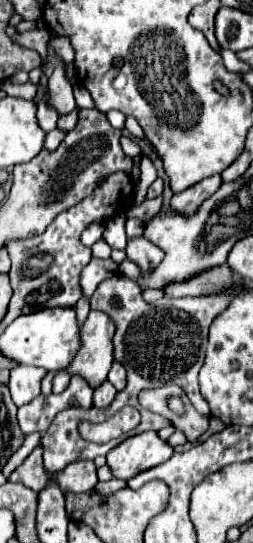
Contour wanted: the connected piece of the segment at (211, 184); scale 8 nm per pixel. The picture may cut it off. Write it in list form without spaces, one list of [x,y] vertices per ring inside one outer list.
[[[213,175],[213,177],[207,177],[203,181],[199,181],[197,185],[189,187],[187,191],[179,193],[179,195],[173,195],[171,199],[171,207],[183,215],[195,215],[195,211],[201,207],[201,203],[205,199],[209,199],[221,185],[221,177],[219,175]]]

